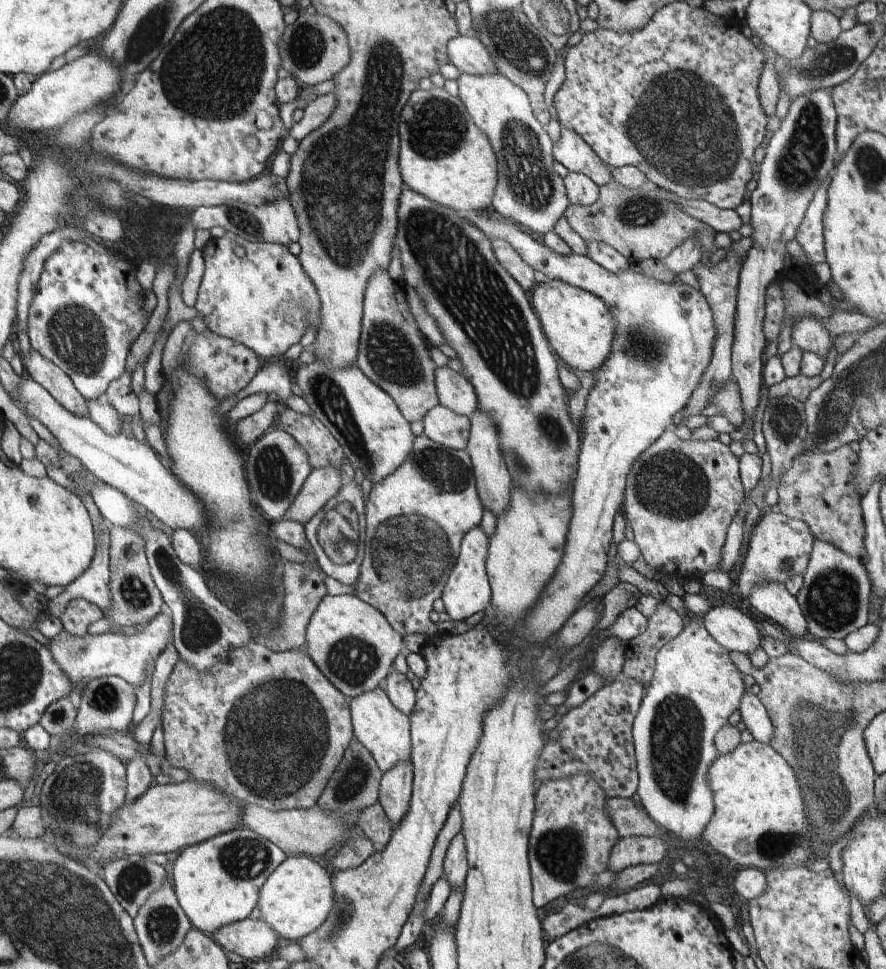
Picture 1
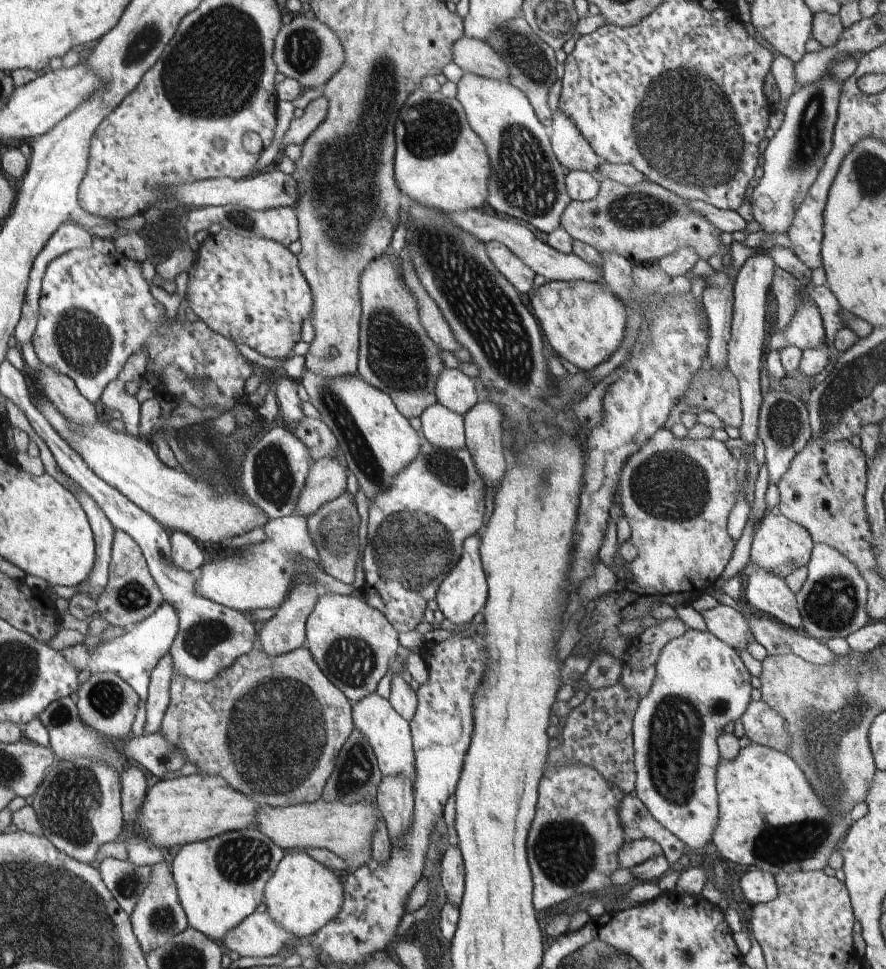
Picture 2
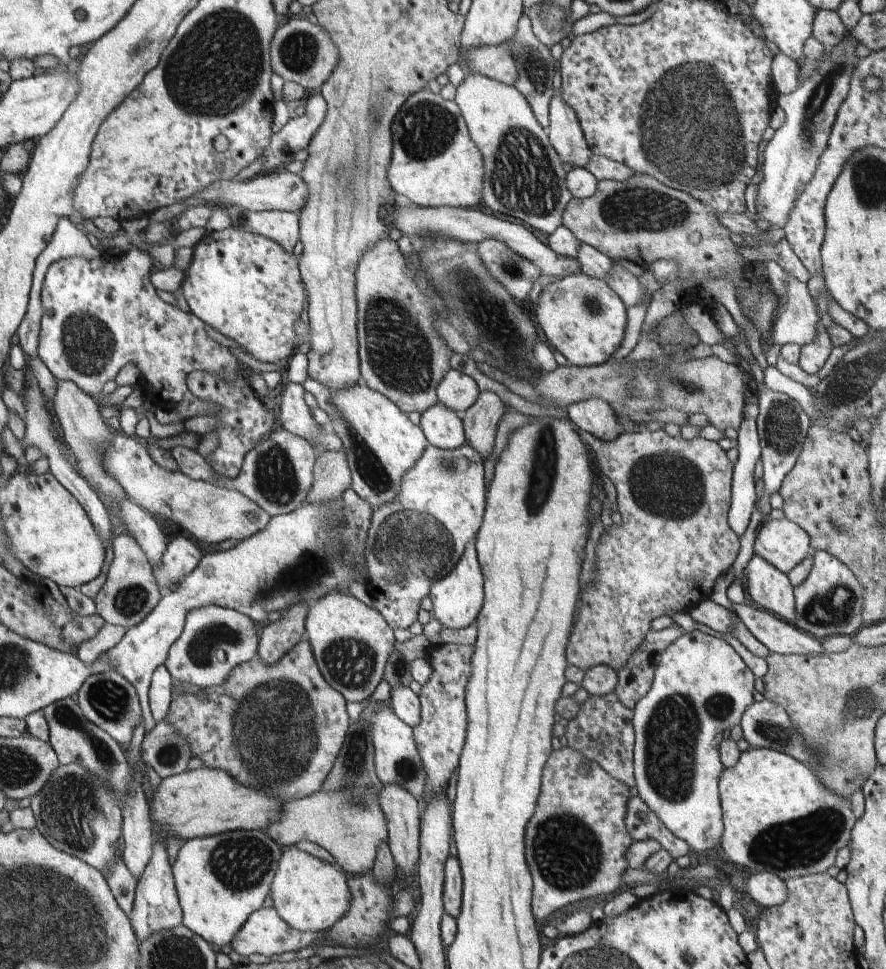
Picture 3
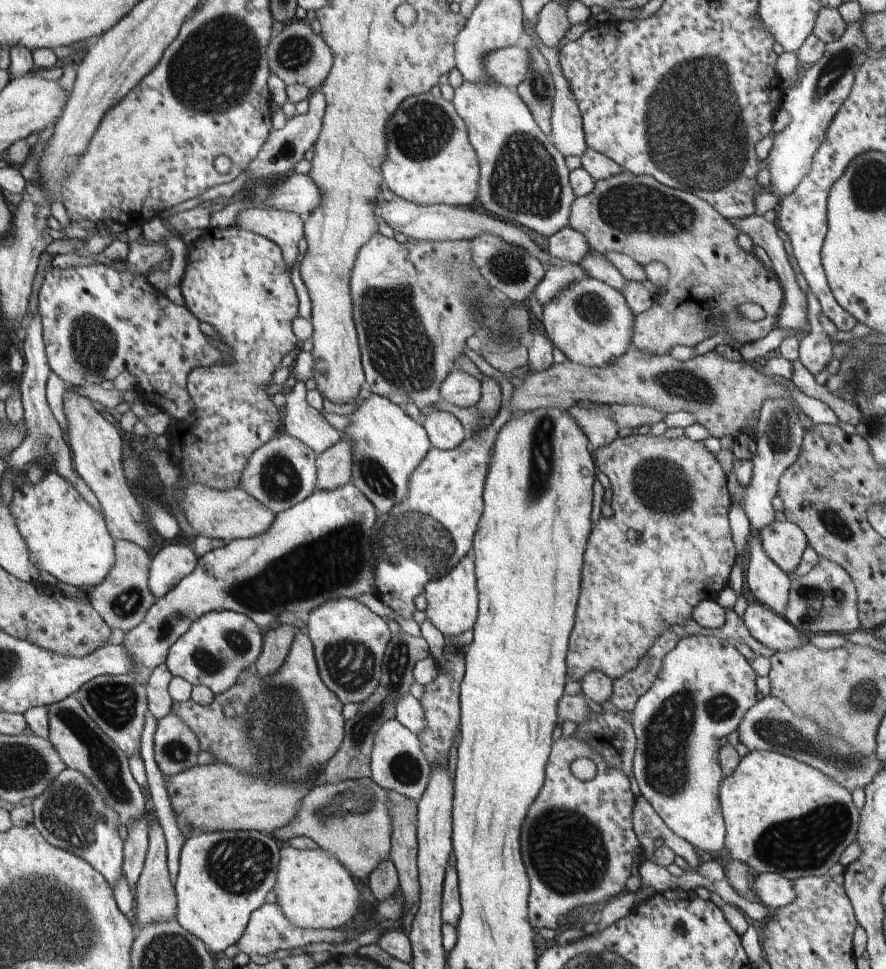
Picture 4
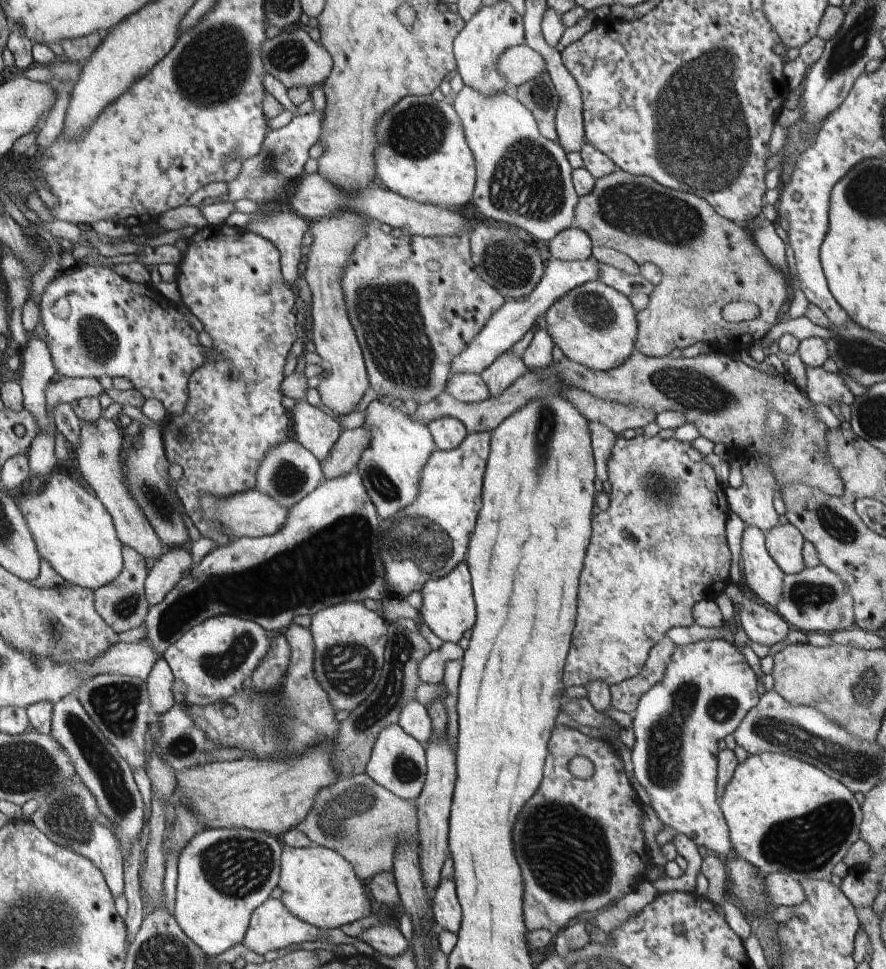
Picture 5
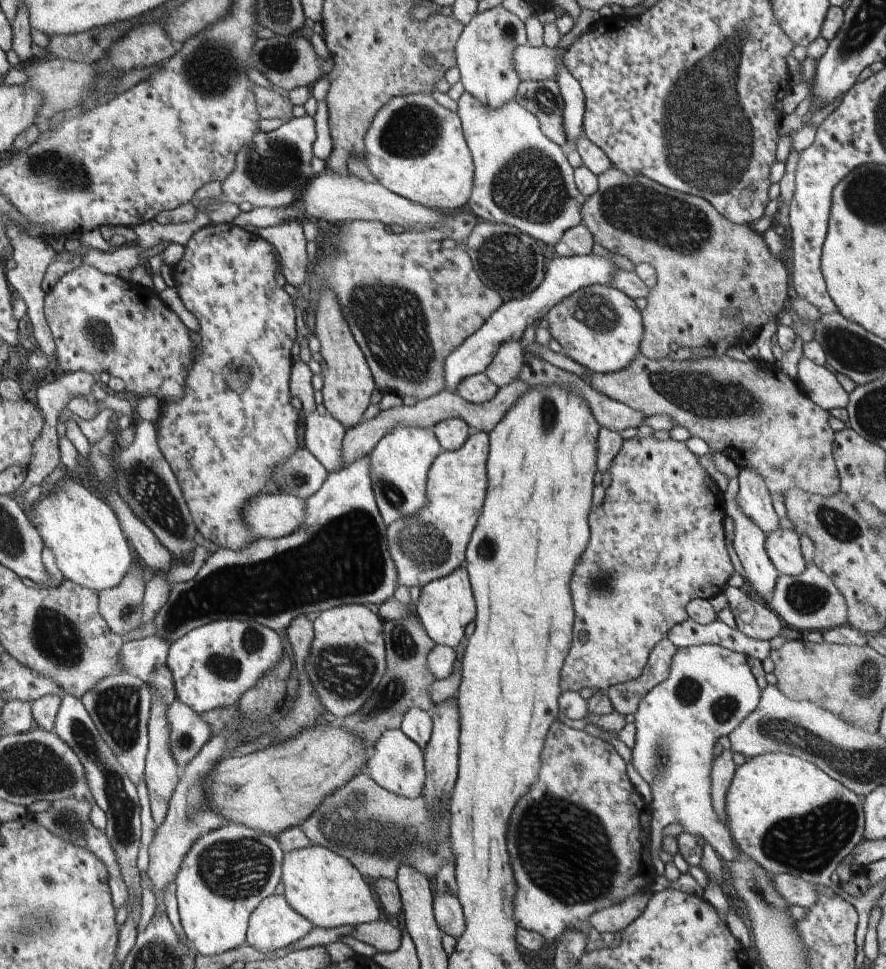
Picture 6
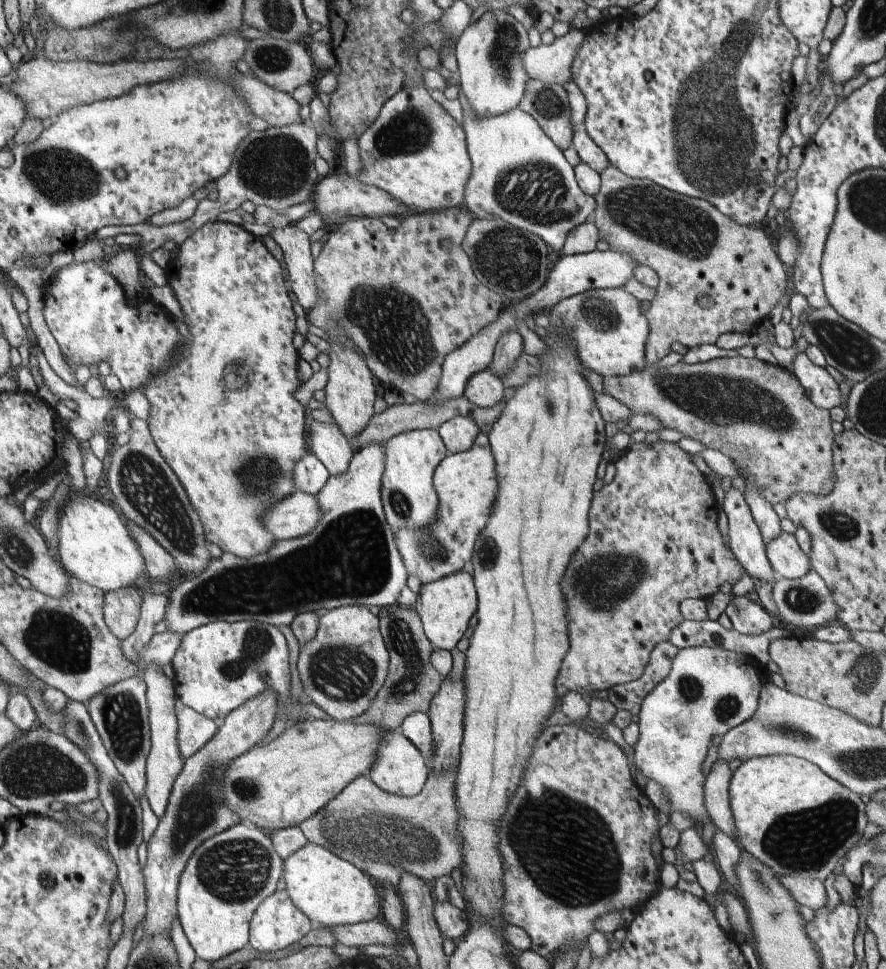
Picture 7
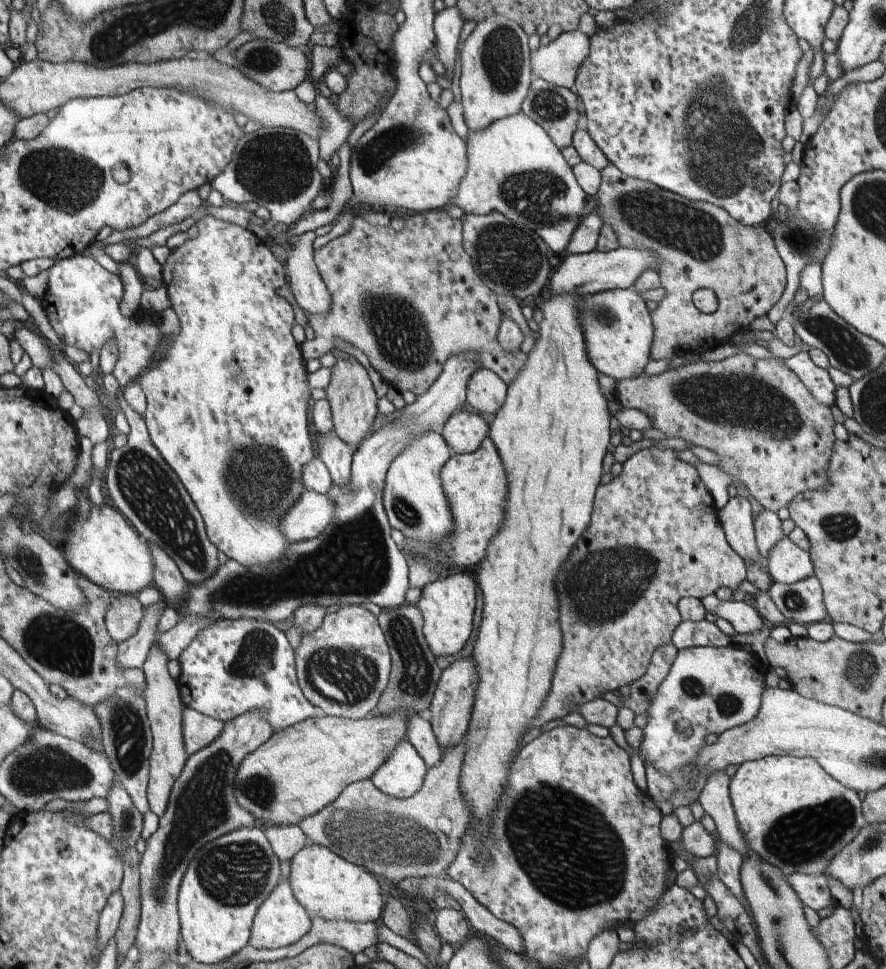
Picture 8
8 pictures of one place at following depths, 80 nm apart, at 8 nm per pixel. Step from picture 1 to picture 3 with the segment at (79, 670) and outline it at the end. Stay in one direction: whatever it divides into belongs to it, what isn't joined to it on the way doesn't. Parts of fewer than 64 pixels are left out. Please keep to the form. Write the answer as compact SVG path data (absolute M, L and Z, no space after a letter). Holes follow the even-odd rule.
M349 487L343 496L328 500L328 502L303 503L296 510L272 517L264 530L252 537L243 539L230 550L216 550L200 558L198 567L185 577L174 589L167 591L163 601L156 606L155 611L139 625L127 630L124 637L114 648L105 652L114 662L115 672L122 674L132 686L136 688L140 705L141 717L144 719L146 733L157 725L150 711L150 687L155 671L170 657L171 647L182 636L187 616L194 609L202 606L220 606L238 610L248 614L253 622L265 624L268 613L278 610L288 610L306 602L311 606L314 602L324 598L327 594L339 592L338 586L356 581L355 572L362 571L362 577L367 578L366 558L368 530L372 520L373 508ZM338 515L345 516L345 527L340 527L336 521Z

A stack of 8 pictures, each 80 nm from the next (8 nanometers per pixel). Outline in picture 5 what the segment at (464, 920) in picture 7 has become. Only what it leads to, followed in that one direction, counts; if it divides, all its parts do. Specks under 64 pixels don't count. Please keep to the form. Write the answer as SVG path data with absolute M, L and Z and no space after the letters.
M444 878L440 882L440 886L433 894L432 910L434 922L440 926L440 929L446 929L457 934L463 916L453 879Z

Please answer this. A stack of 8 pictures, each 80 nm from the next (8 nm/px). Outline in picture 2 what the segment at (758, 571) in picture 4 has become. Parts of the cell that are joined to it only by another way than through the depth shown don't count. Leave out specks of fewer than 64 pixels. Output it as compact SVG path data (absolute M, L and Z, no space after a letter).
M751 563L742 570L742 574L743 595L749 606L796 631L803 629L796 596L784 579Z

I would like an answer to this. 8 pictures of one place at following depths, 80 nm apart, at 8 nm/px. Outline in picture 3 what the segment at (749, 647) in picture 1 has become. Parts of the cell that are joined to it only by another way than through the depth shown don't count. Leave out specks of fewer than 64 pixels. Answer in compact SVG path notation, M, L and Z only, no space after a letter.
M710 599L698 602L698 606L688 612L696 623L703 624L718 632L718 634L728 634L732 632L734 626L734 614L726 610L724 606L712 602Z

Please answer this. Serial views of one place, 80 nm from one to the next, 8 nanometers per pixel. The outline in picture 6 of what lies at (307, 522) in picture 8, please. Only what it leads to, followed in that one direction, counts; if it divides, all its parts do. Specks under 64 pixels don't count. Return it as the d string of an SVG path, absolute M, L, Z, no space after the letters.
M258 493L243 506L243 521L256 538L280 538L307 519L305 499L294 495Z

